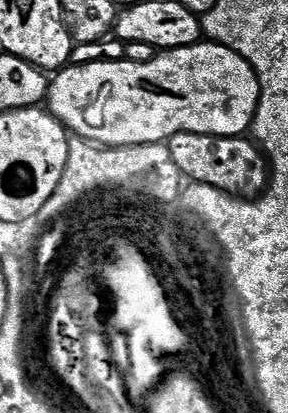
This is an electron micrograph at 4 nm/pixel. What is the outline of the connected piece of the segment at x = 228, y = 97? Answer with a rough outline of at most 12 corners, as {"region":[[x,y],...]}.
{"region":[[202,40],[52,75],[47,109],[98,146],[240,138],[261,80]]}

